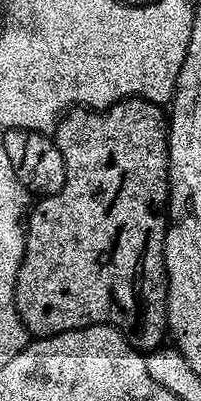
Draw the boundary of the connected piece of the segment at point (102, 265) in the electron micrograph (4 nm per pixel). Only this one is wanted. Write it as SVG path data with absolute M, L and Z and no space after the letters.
M124 99L103 111L72 109L56 124L54 142L62 153L66 181L58 193L43 196L40 204L27 212L24 256L16 278L16 308L20 319L32 337L57 335L101 323L120 331L124 340L137 351L155 351L165 342L168 331L168 274L164 271L164 234L168 232L168 119L165 108L145 99Z

